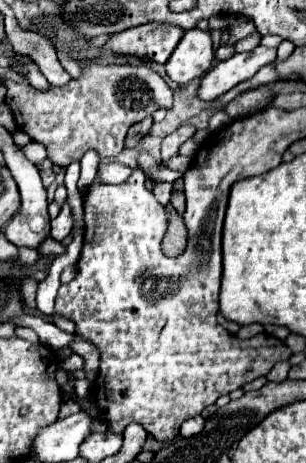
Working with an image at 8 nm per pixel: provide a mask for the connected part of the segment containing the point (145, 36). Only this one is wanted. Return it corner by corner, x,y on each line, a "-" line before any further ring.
151,21
149,25
113,35
113,39
105,45
105,51
139,55
157,63
165,63
181,41
183,33
185,31
177,29
175,25
157,25
157,21

